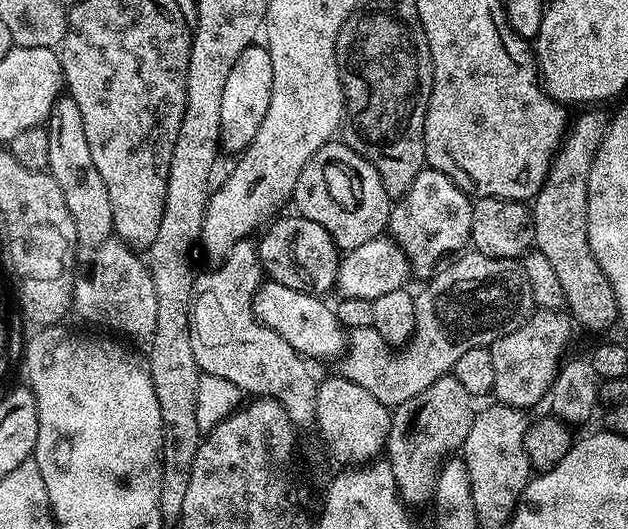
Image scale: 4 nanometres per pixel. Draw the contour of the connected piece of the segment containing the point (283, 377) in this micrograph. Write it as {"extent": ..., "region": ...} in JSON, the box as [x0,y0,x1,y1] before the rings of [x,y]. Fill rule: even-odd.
{"extent":[190,241,318,428],"region":[[[245,241],[234,245],[230,253],[215,264],[213,271],[204,271],[195,276],[192,285],[192,316],[190,317],[190,346],[194,349],[194,361],[201,372],[214,377],[223,377],[244,393],[252,387],[252,395],[277,399],[286,409],[292,423],[297,428],[312,427],[316,422],[318,379],[312,376],[309,360],[292,348],[290,341],[282,341],[274,329],[256,320],[252,312],[252,298],[262,282],[260,252],[257,244]]]}

